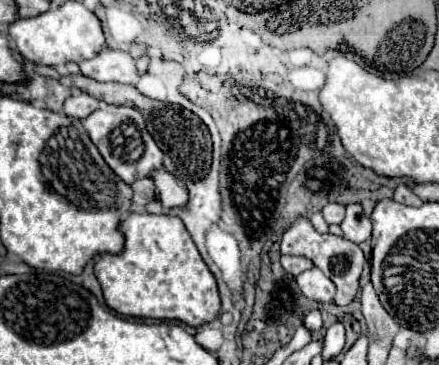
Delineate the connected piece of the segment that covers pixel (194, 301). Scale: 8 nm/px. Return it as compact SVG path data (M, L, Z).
M131 212L121 220L119 230L125 238L123 250L119 254L103 254L95 262L95 276L101 284L105 304L121 316L133 318L153 318L153 320L179 320L187 326L201 326L219 318L221 300L217 292L217 282L211 270L205 266L199 250L195 248L185 224L179 216L171 214L137 214Z

